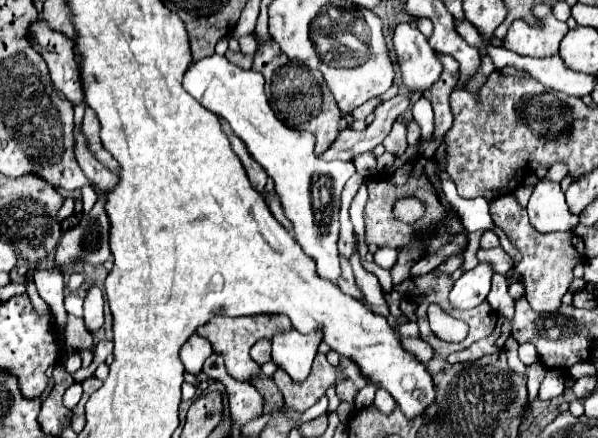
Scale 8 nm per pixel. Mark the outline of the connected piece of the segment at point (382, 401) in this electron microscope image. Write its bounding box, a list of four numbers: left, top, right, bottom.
[375,390,395,414]

